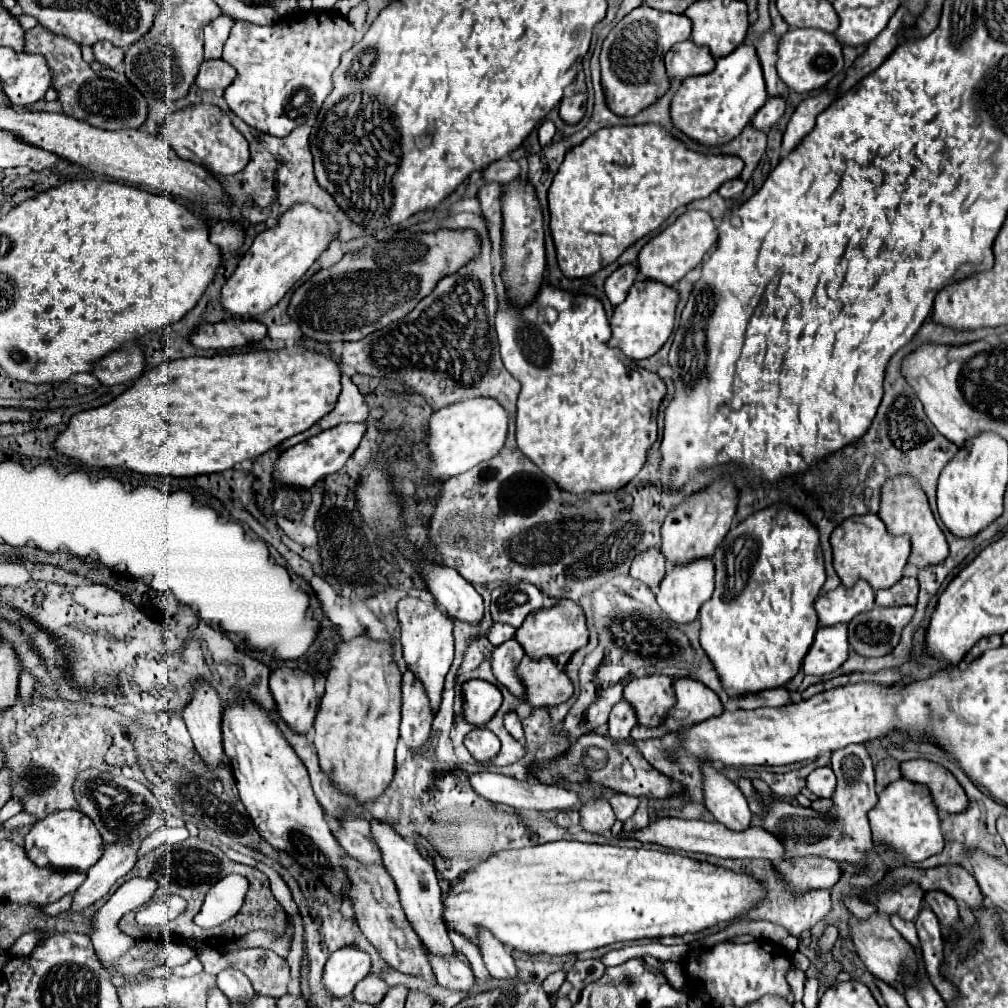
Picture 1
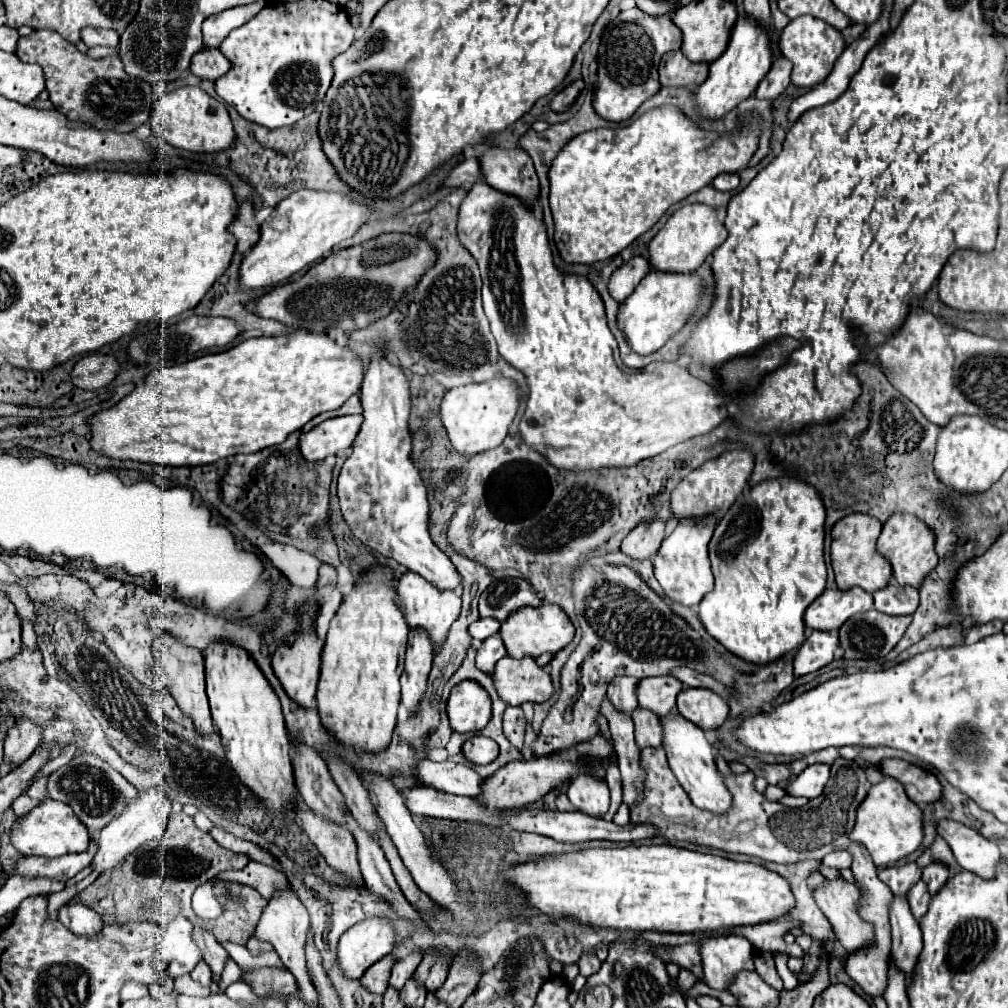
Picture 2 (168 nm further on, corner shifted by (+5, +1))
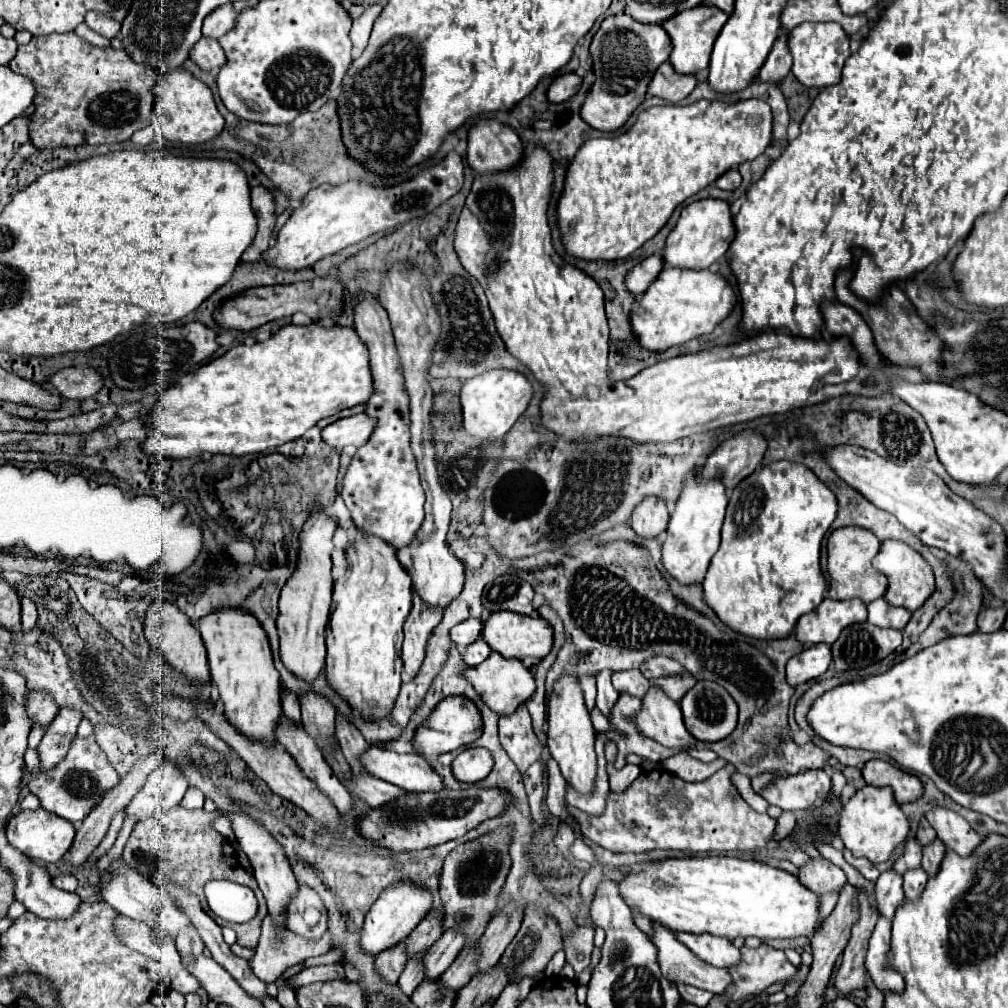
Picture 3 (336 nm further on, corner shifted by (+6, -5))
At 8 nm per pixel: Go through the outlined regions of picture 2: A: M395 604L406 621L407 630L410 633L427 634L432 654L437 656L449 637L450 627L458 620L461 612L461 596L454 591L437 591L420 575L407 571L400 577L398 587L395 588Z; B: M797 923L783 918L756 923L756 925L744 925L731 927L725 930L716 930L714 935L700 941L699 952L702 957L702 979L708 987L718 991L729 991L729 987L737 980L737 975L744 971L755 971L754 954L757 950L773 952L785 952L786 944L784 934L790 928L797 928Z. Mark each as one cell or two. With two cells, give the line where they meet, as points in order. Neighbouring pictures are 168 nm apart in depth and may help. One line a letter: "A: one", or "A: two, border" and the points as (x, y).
A: one
B: two, border (714, 935), (722, 933), (738, 934), (743, 936), (756, 950)

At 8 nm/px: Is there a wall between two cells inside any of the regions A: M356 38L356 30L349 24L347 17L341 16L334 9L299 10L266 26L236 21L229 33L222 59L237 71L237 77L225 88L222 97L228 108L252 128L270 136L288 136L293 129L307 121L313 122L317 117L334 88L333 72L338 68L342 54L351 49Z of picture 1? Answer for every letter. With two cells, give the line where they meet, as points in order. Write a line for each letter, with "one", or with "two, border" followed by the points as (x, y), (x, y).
A: one

